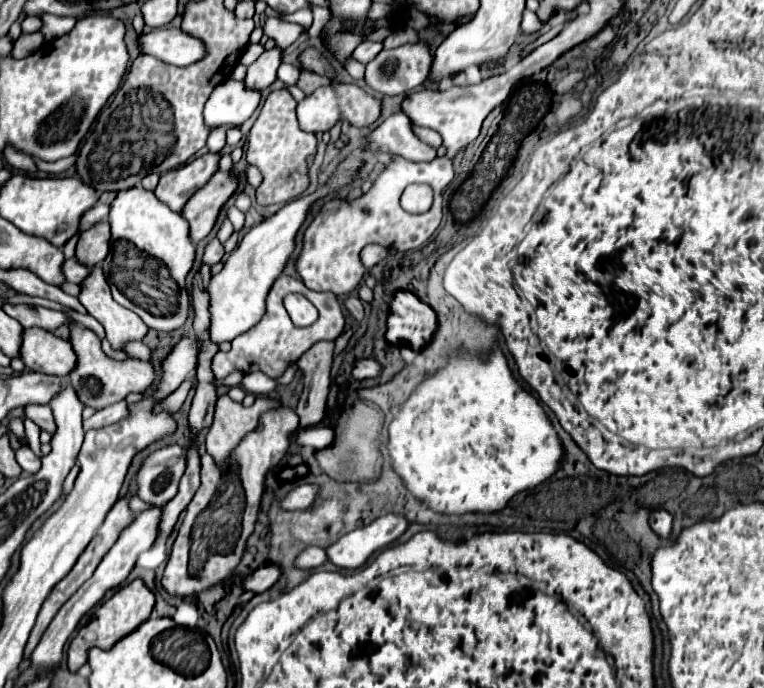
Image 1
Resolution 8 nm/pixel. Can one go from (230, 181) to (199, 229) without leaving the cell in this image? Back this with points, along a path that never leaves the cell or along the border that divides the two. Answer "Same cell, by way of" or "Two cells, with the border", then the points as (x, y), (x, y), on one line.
Same cell, by way of (215, 207)

